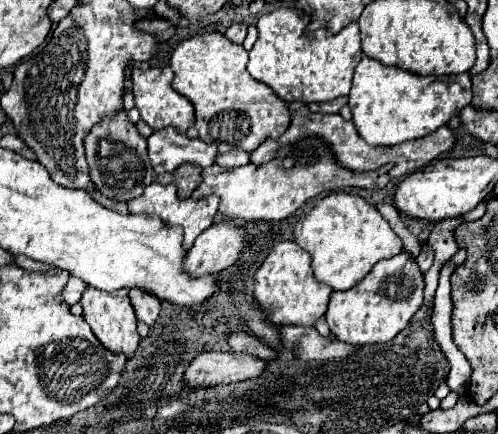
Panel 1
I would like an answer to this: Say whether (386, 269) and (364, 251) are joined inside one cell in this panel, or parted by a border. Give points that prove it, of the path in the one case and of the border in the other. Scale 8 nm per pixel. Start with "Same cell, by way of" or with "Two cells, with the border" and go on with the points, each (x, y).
Two cells, with the border (334, 291), (349, 290), (357, 282), (360, 282), (377, 262), (394, 258), (404, 251)

